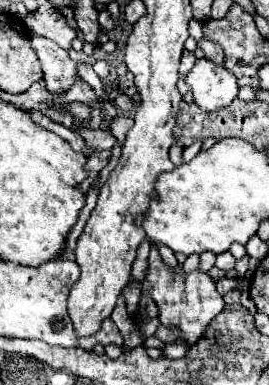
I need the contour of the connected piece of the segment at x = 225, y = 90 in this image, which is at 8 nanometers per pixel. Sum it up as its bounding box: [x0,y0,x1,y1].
[184,58,238,110]

